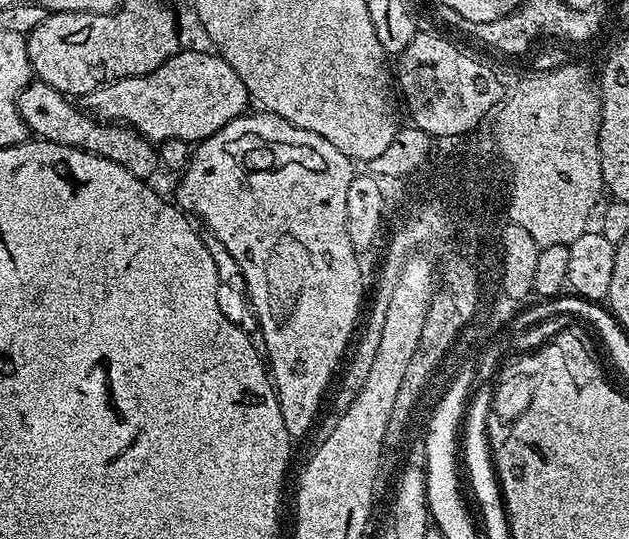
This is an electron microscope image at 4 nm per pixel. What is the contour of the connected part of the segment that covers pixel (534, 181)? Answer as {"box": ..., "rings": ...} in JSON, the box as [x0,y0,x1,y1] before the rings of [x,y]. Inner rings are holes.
{"box":[493,66,605,248],"rings":[[[559,66],[547,70],[546,72],[532,73],[532,78],[527,78],[524,82],[519,82],[515,86],[515,91],[506,95],[503,106],[493,118],[493,129],[495,128],[495,146],[499,149],[499,154],[503,157],[503,162],[507,165],[507,170],[511,173],[511,199],[505,202],[505,214],[510,225],[525,228],[533,240],[542,248],[545,246],[570,246],[577,236],[587,233],[591,218],[591,213],[600,205],[599,197],[605,194],[603,184],[603,173],[601,172],[601,160],[599,159],[599,96],[596,87],[587,79],[587,74],[579,66]]]}

